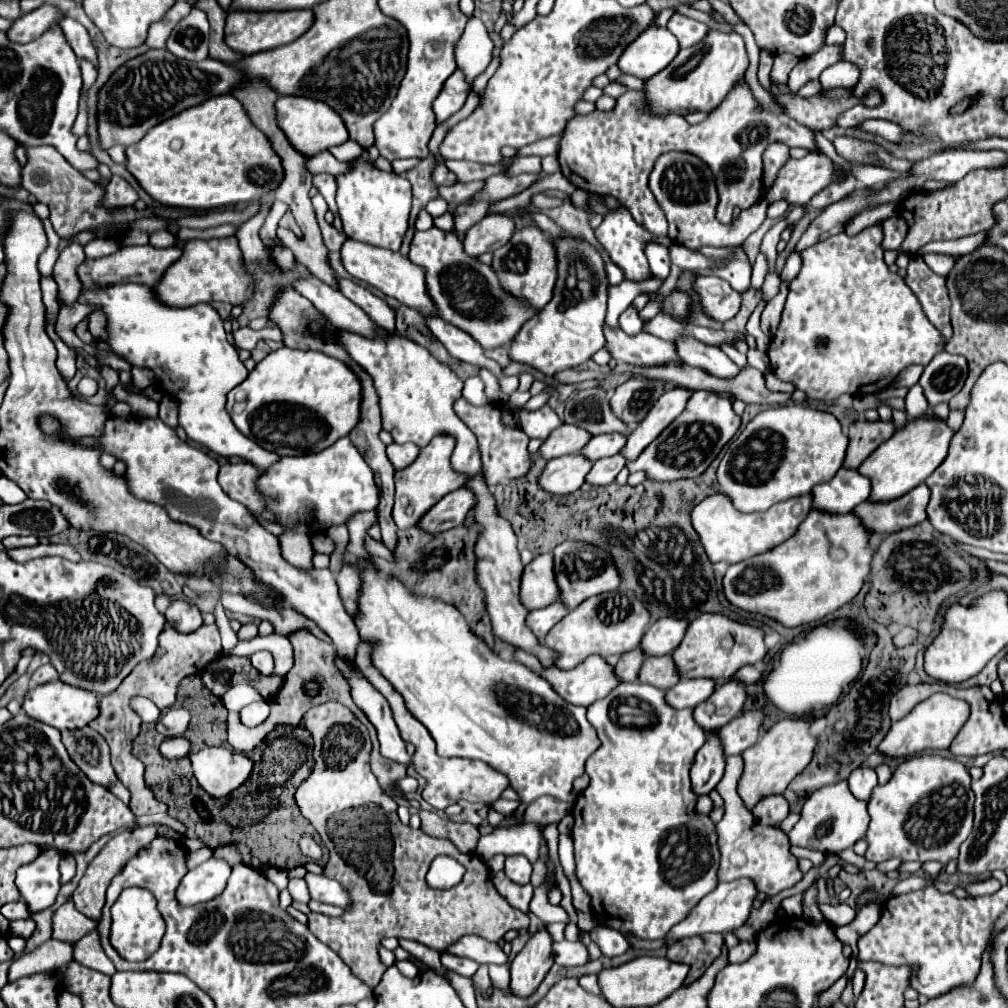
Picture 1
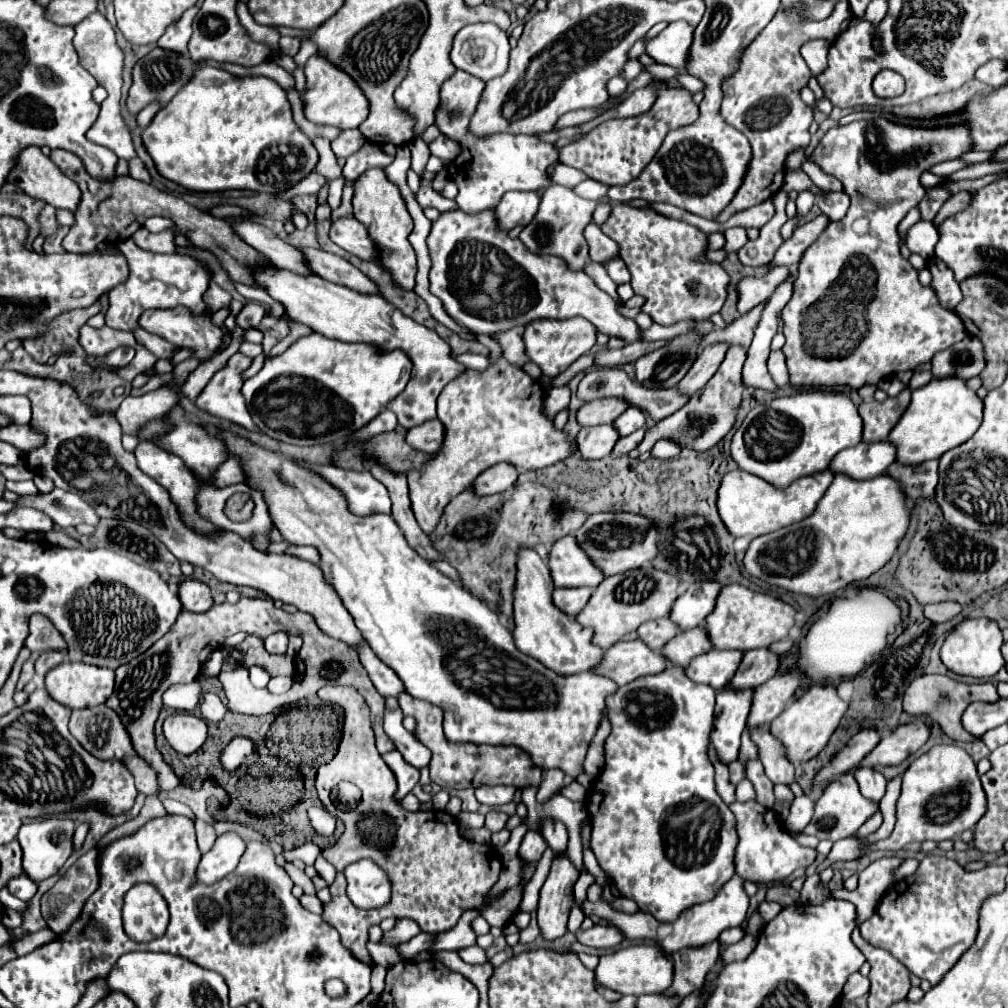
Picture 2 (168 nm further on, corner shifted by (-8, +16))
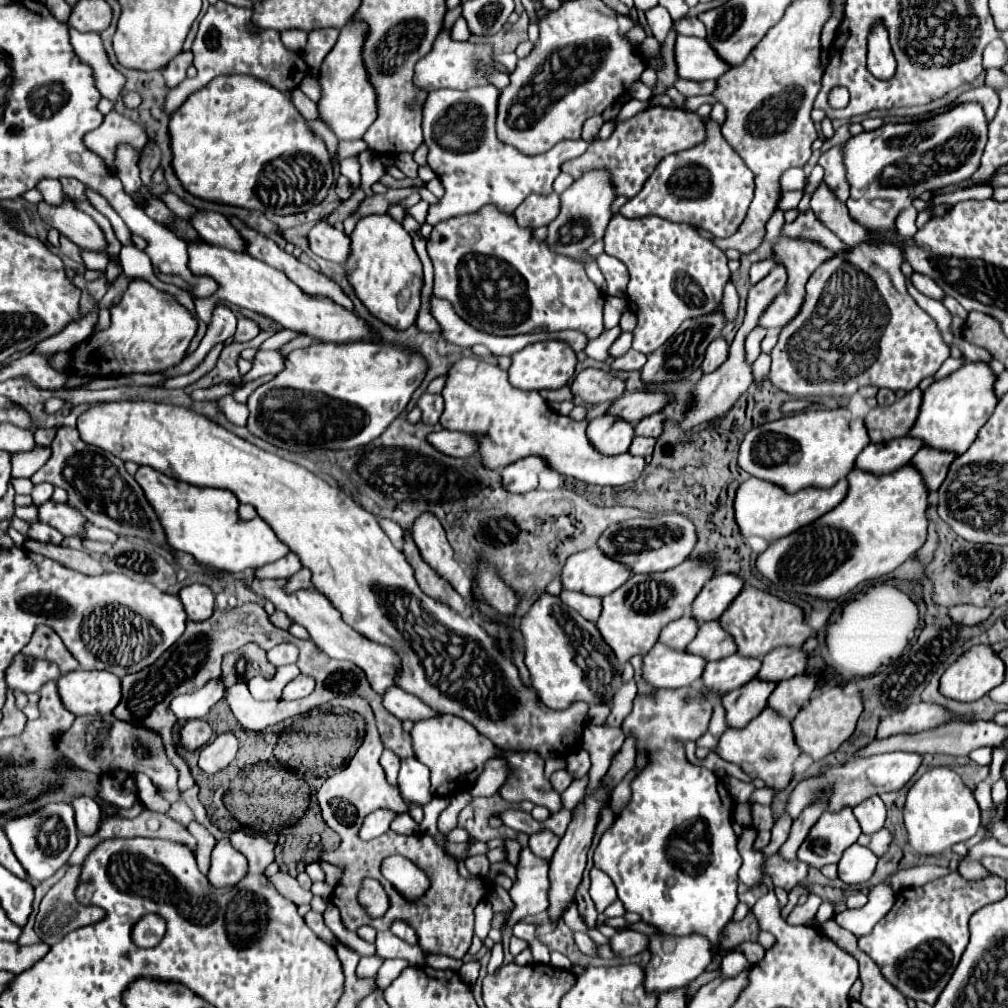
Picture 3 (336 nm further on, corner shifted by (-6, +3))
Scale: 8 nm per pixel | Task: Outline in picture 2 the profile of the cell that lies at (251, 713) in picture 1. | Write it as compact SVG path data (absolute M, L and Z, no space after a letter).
M277 676L277 678L271 678L271 682L269 682L269 692L273 692L273 694L283 694L283 692L287 692L289 688L291 688L291 684L293 684L293 676Z

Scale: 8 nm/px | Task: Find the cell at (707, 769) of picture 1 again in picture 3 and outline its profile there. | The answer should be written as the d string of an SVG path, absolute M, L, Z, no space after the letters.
M749 681L741 689L735 689L721 697L727 725L733 729L743 729L753 717L757 717L767 707L767 697L775 685L769 681Z

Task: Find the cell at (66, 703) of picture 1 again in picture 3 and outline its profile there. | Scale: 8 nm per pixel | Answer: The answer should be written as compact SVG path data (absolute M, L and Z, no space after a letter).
M71 671L57 679L63 705L73 715L111 713L121 699L119 677L107 671Z

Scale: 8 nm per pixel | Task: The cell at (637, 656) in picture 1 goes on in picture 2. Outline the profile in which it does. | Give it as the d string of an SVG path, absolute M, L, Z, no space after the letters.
M669 616L651 620L651 622L645 622L645 624L637 630L639 638L645 640L647 646L649 646L649 648L655 648L657 652L661 652L663 646L665 646L673 636L677 636L679 632L681 632L681 630L677 628L677 624L671 622Z

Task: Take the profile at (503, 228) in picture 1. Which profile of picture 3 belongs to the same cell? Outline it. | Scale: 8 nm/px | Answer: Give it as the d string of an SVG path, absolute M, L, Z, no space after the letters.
M551 193L547 197L527 197L513 213L515 221L523 229L537 229L549 225L559 213L559 195Z

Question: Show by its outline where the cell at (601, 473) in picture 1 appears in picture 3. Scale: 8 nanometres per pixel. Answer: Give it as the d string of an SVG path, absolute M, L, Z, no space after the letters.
M635 437L631 447L629 447L629 453L631 455L641 455L641 457L647 457L653 453L653 447L655 447L655 439L653 437Z

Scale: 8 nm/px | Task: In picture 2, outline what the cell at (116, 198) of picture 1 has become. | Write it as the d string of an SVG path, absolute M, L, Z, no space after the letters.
M133 158L133 160L129 160L129 166L131 166L131 176L133 178L137 178L137 180L141 180L141 182L151 182L151 174L149 174L149 170L145 168L145 164L143 164L143 160L141 158Z

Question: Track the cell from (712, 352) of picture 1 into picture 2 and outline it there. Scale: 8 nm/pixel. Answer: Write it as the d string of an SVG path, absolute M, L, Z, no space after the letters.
M615 204L601 230L619 244L621 258L631 272L631 286L645 298L641 312L649 314L653 322L671 326L681 320L705 320L723 308L731 278L721 264L707 258L707 234L699 228L667 218L653 208Z

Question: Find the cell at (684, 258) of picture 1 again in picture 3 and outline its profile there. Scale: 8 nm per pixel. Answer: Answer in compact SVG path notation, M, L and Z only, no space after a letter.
M767 257L767 259L761 259L761 261L755 261L749 269L749 277L751 277L751 283L755 285L759 279L763 279L773 267L775 267L775 259L773 257Z

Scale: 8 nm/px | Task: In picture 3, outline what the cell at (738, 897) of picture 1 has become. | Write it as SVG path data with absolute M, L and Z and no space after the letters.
M691 933L685 937L661 935L661 949L655 955L651 953L651 961L645 967L645 989L663 993L667 989L688 985L706 970L712 961L713 949L715 945L711 945L711 941L701 933Z

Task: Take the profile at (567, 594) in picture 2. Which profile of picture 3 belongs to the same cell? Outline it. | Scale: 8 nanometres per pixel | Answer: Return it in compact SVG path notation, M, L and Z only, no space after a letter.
M561 591L559 597L567 607L575 609L587 621L597 621L599 609L601 609L601 599L599 597L589 597L589 595L575 593L575 591Z

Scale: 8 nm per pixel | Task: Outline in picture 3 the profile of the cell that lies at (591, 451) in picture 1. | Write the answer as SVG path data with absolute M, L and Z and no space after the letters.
M661 413L645 417L643 421L635 423L635 435L637 437L659 437L661 435L661 423L663 423Z

